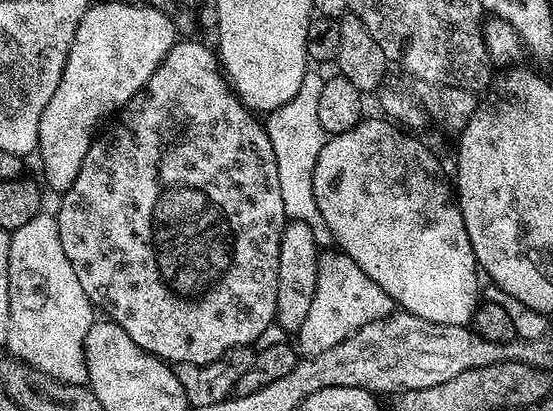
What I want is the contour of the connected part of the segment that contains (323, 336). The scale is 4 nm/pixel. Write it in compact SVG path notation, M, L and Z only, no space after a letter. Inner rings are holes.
M339 251L323 252L318 260L316 294L312 299L311 312L296 332L297 348L303 356L322 353L332 348L333 345L338 345L340 341L346 340L356 329L393 314L395 309L396 304L392 299L375 282L371 281L371 278L350 257Z

